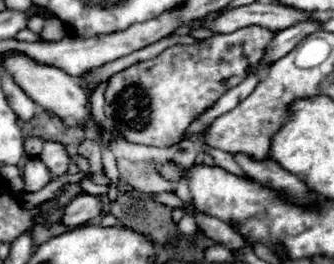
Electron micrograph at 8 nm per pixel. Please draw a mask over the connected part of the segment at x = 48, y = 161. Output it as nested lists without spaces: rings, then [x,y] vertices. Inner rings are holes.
[[[45,142],[41,154],[39,154],[39,160],[49,168],[51,174],[55,176],[61,176],[67,172],[69,164],[71,164],[71,158],[67,154],[67,146],[59,144],[59,142]]]

